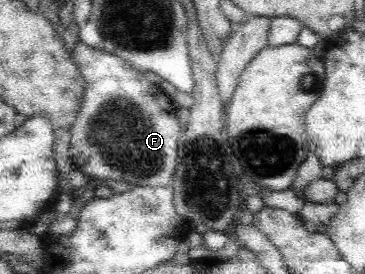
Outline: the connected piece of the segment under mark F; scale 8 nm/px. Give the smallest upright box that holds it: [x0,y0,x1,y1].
[69,40,183,186]

